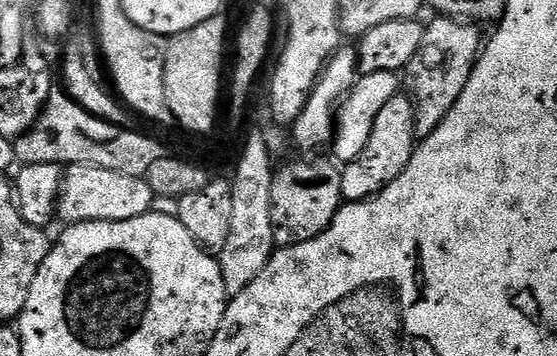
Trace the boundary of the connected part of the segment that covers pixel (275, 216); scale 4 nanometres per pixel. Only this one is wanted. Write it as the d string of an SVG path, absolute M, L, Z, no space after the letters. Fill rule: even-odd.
M334 160L291 161L276 172L271 192L271 218L275 228L275 244L296 245L321 235L335 222L340 205L344 204L341 191L343 178L340 166Z

